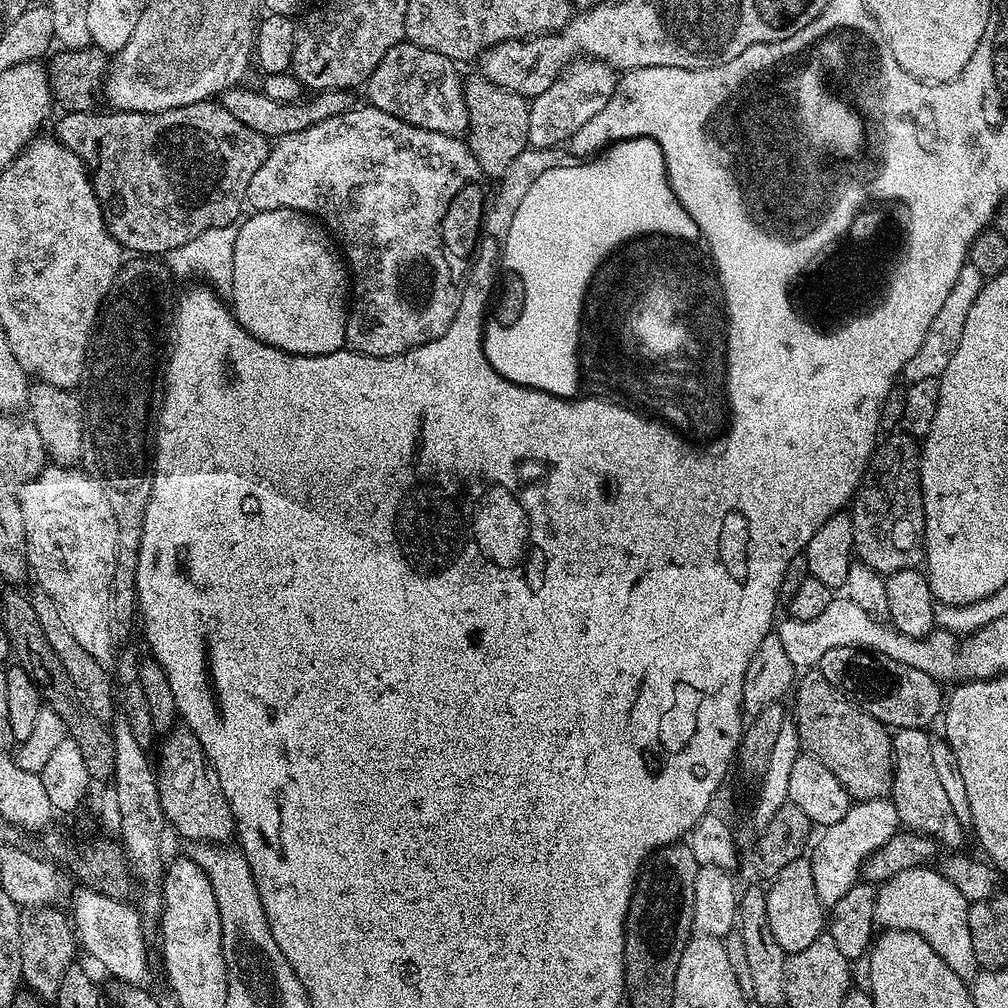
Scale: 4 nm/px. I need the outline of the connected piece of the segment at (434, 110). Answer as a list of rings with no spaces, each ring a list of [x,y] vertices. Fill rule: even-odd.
[[[401,42],[390,50],[386,50],[382,62],[378,62],[378,66],[374,66],[374,70],[368,76],[367,103],[386,114],[397,116],[399,120],[410,126],[418,126],[422,130],[434,130],[438,134],[447,136],[463,137],[468,130],[468,107],[464,101],[462,72],[456,68],[459,68],[457,61],[446,58],[434,50],[426,50],[417,44]]]

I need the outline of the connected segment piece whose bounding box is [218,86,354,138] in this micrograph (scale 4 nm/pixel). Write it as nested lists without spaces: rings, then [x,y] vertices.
[[[244,87],[227,88],[226,91],[220,93],[218,102],[226,111],[234,114],[238,122],[242,122],[250,130],[266,138],[279,138],[286,134],[296,134],[298,130],[310,130],[310,126],[318,126],[318,122],[326,122],[326,118],[334,118],[351,112],[354,107],[351,96],[353,93],[347,88],[317,91],[312,96],[313,100],[304,98],[297,103],[287,104],[286,102],[274,102],[274,98],[267,96],[263,90],[256,91],[256,93]]]

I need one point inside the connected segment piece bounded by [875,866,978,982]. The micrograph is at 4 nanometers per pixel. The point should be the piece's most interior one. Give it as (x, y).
(921, 900)

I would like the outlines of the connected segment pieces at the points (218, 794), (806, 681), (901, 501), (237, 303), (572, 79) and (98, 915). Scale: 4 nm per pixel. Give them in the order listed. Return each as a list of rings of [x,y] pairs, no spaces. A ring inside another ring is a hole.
[[[176,726],[161,740],[164,741],[160,744],[160,757],[155,757],[154,767],[165,821],[171,827],[173,824],[177,834],[185,836],[188,842],[224,844],[231,841],[228,839],[233,839],[236,820],[226,794],[220,789],[218,774],[206,758],[198,738],[194,738],[189,728]]]
[[[819,670],[805,671],[804,677],[797,679],[794,684],[794,697],[796,696],[796,713],[794,719],[798,738],[800,739],[801,749],[807,755],[822,762],[838,782],[848,791],[849,797],[853,801],[861,800],[878,800],[887,797],[892,790],[892,777],[894,775],[894,761],[892,758],[892,736],[889,729],[882,723],[878,722],[870,714],[866,714],[857,704],[852,704],[842,693],[826,678]]]
[[[903,430],[885,435],[877,443],[868,469],[850,501],[855,555],[860,562],[881,574],[917,567],[924,559],[921,451],[917,437],[910,436]]]
[[[293,208],[252,212],[249,217],[234,238],[230,308],[237,322],[263,344],[296,356],[341,351],[350,311],[350,272],[329,233]]]
[[[584,58],[573,63],[560,77],[546,90],[546,94],[531,97],[528,105],[530,114],[530,130],[528,143],[534,148],[558,148],[567,145],[574,134],[610,102],[616,93],[617,69],[611,68],[603,60]]]
[[[77,887],[76,897],[72,900],[72,912],[70,919],[76,929],[76,939],[79,947],[84,948],[105,968],[109,977],[117,980],[125,980],[127,984],[143,985],[148,976],[148,944],[144,941],[146,930],[142,925],[140,913],[132,908],[124,900],[116,900],[101,892],[95,892],[92,888]]]

